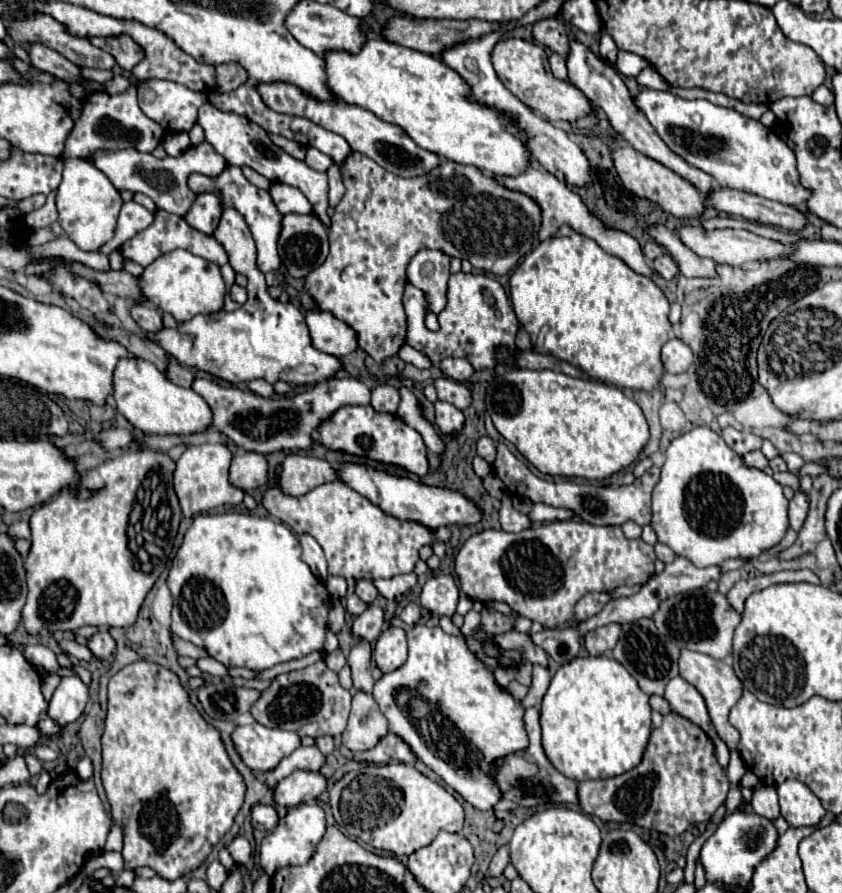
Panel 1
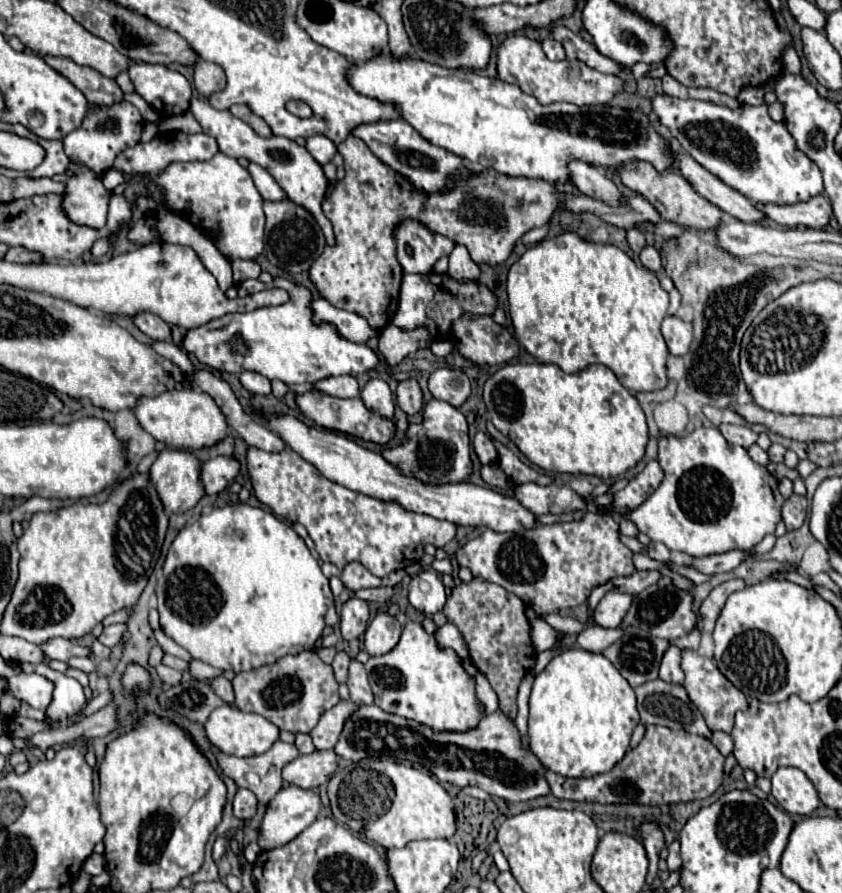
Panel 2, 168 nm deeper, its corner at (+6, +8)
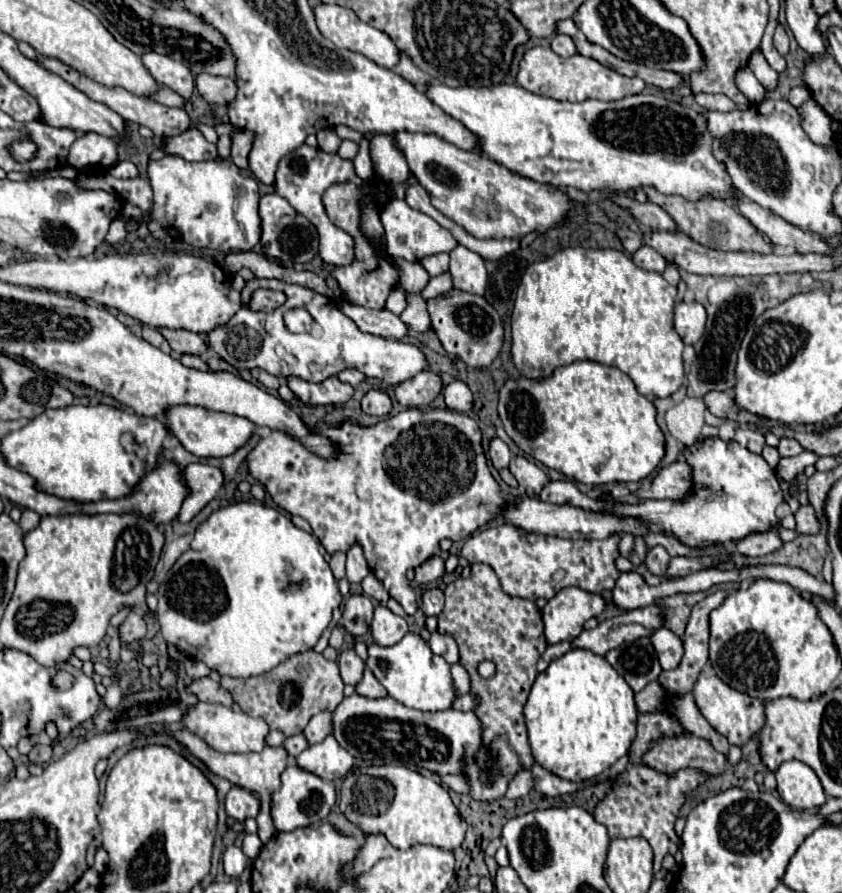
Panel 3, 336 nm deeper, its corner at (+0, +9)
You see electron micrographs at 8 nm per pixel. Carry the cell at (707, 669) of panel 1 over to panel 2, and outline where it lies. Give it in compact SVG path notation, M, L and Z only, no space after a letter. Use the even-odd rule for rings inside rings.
M684 649L682 651L682 671L686 673L684 689L686 689L688 697L690 697L690 701L704 715L708 727L712 731L730 733L732 731L732 725L734 725L734 713L748 707L748 701L746 701L744 693L740 689L736 689L734 685L730 685L730 681L726 681L726 677L714 665L714 659L702 657L702 655L698 655L692 649Z

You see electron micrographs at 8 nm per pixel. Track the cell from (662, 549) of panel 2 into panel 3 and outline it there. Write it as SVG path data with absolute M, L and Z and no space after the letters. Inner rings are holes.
M654 546L648 550L648 556L644 560L646 564L646 570L656 574L656 576L666 576L666 568L668 568L668 562L670 562L670 554L662 548L662 546Z

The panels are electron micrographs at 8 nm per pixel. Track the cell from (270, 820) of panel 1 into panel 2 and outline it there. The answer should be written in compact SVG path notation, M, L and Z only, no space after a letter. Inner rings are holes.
M238 789L234 797L234 815L238 819L252 819L258 811L258 799L248 789Z

